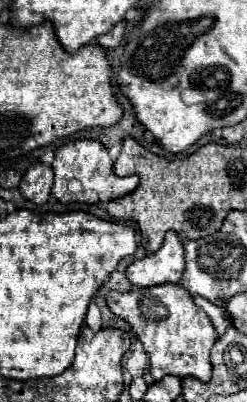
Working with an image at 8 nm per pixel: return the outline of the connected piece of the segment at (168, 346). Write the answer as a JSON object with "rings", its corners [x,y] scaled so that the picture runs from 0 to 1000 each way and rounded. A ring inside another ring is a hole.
{"rings":[[[664,704],[599,719],[534,719],[510,729],[445,724],[429,754],[470,789],[526,803],[551,838],[575,848],[607,888],[607,933],[623,948],[713,933],[713,938],[794,938],[810,948],[850,948],[858,903],[850,868],[883,838],[850,789],[785,759],[769,729],[737,709]]]}

